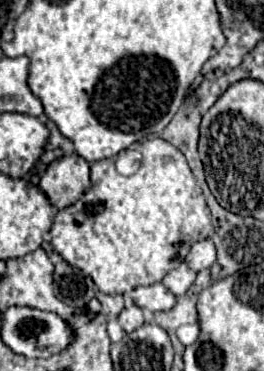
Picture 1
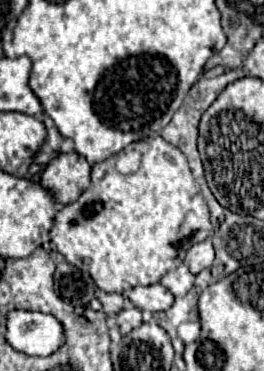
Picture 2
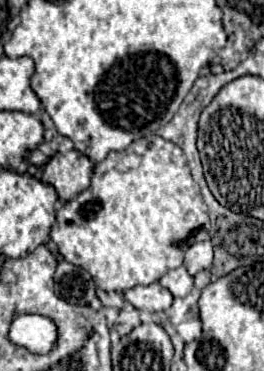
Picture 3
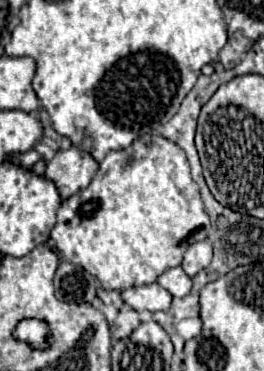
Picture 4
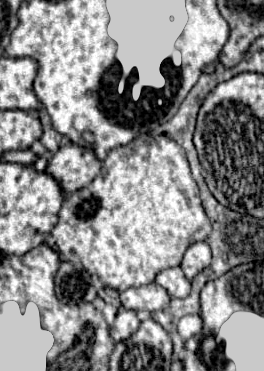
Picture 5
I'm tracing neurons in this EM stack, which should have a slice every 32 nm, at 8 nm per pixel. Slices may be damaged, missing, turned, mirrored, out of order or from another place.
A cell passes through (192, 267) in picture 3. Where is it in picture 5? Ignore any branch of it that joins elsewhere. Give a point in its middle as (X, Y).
(196, 259)

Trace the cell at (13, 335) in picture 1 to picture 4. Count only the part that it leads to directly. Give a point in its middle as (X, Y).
(36, 334)

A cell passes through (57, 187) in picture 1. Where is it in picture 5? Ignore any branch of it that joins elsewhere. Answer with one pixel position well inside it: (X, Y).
(73, 168)

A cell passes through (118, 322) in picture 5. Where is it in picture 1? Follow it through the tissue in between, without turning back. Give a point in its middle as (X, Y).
(132, 319)

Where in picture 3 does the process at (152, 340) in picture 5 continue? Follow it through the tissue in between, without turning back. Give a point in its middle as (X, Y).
(141, 362)

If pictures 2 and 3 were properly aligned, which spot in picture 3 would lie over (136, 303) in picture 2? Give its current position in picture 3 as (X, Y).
(136, 303)

